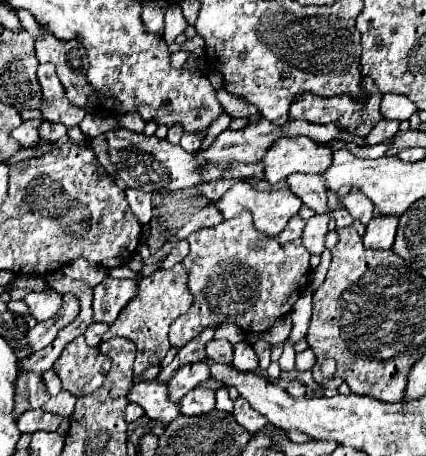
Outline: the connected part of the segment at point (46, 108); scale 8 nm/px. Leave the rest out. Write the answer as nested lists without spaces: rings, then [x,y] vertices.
[[[52,64],[38,66],[38,82],[42,86],[42,100],[40,100],[42,118],[48,122],[60,122],[66,128],[78,126],[80,120],[86,116],[86,110],[76,108],[68,102],[64,86],[60,86],[56,68],[52,68]]]

